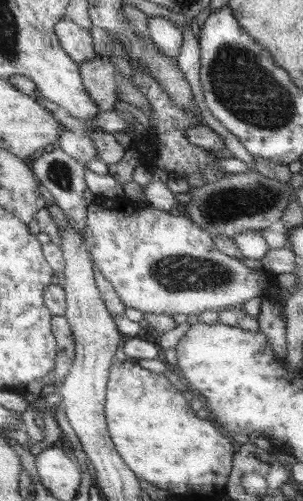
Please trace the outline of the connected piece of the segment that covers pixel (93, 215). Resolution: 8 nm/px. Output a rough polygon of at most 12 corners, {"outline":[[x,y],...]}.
{"outline":[[95,198],[84,242],[125,307],[244,305],[271,276],[187,217]]}

